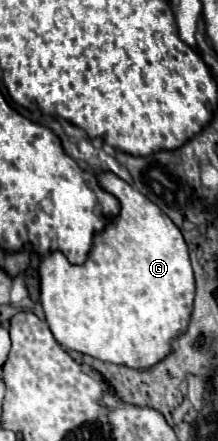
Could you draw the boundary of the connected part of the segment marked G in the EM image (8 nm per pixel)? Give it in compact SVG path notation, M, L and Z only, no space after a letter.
M98 173L100 185L118 197L122 211L118 219L96 235L94 247L84 265L70 265L68 259L54 251L40 261L40 303L54 339L72 351L96 357L106 363L124 365L134 371L150 371L174 353L172 343L186 333L194 309L194 271L188 247L180 229L156 207L146 195L132 189L114 173Z

